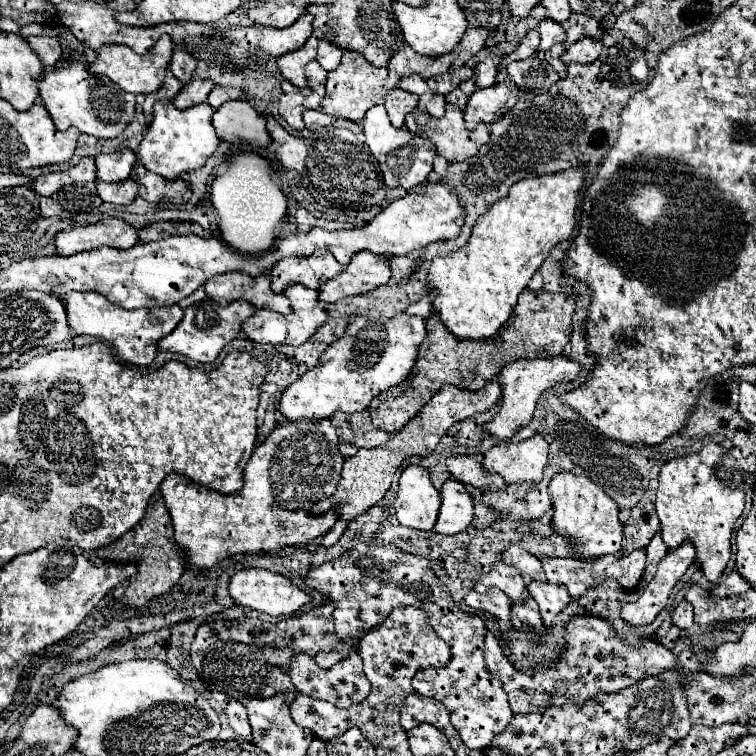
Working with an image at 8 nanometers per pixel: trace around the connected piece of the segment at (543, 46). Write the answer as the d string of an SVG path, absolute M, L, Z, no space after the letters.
M550 18L540 20L538 32L540 32L540 38L542 38L538 50L548 50L550 46L566 40L566 30L560 24L556 24L554 20L550 20Z

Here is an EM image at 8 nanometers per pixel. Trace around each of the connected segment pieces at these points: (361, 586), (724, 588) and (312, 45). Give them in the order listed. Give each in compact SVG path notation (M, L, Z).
M360 542L346 550L340 558L310 568L304 576L304 584L320 592L326 602L334 604L332 620L336 626L336 636L340 638L356 636L358 628L372 628L384 622L384 618L396 606L412 604L426 610L434 632L450 646L452 660L448 668L426 668L422 670L424 674L416 674L414 682L424 684L414 684L414 690L422 696L436 698L446 706L452 726L460 734L462 742L472 750L486 750L494 736L510 724L514 712L510 710L508 694L502 688L502 680L492 674L484 662L484 636L488 630L486 618L460 610L448 588L430 570L426 558L408 554L392 544L372 546Z
M732 570L732 572L726 576L724 584L718 584L718 586L712 590L712 594L714 594L714 596L744 594L748 588L750 588L750 584L748 584L740 574L738 574L738 570Z
M314 30L312 36L308 38L308 42L302 48L298 48L294 52L288 52L288 54L284 54L284 56L278 58L280 72L282 72L282 76L288 82L292 82L292 84L296 84L300 88L308 84L308 80L304 76L304 66L316 56L316 48L318 48L320 38L322 38L322 34L318 30Z

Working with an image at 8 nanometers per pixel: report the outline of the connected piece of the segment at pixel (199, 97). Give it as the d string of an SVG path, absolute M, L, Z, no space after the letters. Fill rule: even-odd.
M192 78L188 86L184 86L180 90L180 94L172 100L178 108L188 108L188 106L194 106L194 104L200 104L200 102L206 102L210 90L214 88L214 82L212 80L202 80L202 78Z

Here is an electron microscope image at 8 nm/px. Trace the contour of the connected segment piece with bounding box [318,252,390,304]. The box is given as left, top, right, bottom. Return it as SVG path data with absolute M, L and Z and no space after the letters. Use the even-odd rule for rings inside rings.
M358 252L356 256L352 256L350 264L344 268L340 276L320 286L318 298L324 304L338 302L340 298L362 294L380 284L386 284L388 278L390 278L388 260L374 256L372 252Z

